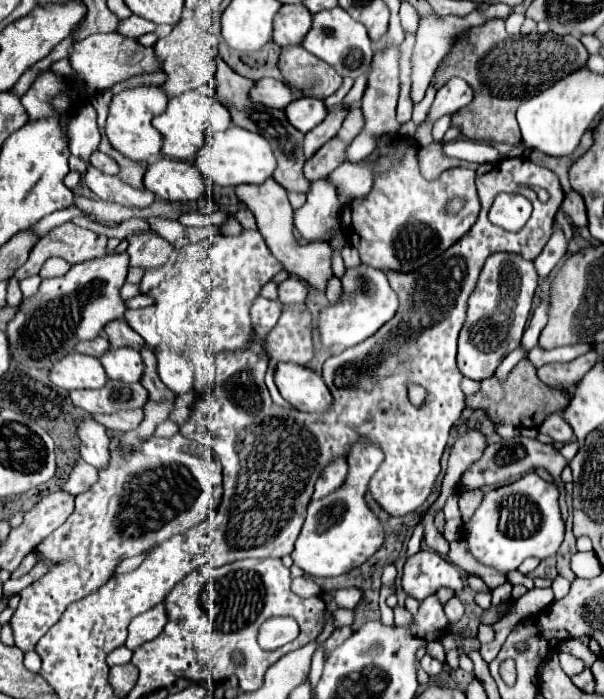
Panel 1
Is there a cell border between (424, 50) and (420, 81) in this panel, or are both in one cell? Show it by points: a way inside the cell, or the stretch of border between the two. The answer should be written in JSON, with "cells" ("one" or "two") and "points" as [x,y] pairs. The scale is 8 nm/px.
{"cells":"one","points":[[420,66]]}

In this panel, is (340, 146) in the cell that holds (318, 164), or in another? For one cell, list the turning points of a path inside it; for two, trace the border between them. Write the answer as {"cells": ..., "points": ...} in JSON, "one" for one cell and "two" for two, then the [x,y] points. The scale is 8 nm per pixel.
{"cells":"one","points":[[329,158]]}

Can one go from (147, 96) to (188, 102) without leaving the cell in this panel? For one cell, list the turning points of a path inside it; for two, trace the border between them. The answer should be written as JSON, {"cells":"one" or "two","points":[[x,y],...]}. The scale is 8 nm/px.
{"cells":"two","points":[[162,153],[162,135],[153,127],[151,121],[165,111],[170,98]]}

